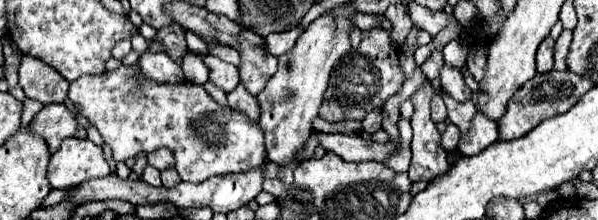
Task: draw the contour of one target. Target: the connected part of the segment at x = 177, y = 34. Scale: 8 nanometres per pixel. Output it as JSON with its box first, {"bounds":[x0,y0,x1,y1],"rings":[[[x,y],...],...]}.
{"bounds":[159,24,187,62],"rings":[[[169,24],[159,30],[159,42],[165,46],[165,52],[171,56],[173,62],[181,62],[187,52],[185,32],[187,30],[179,24]]]}

